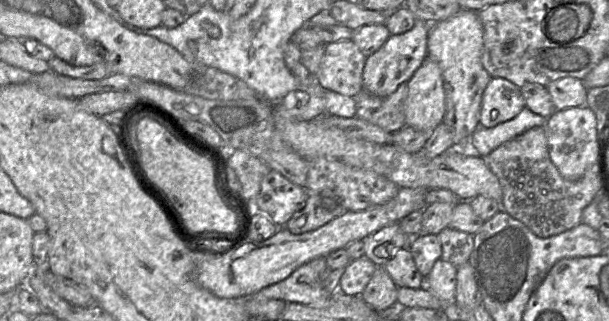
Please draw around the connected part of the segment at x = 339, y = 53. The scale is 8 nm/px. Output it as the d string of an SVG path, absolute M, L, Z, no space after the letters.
M352 40L327 43L320 68L313 77L324 89L353 98L363 89L366 59Z

